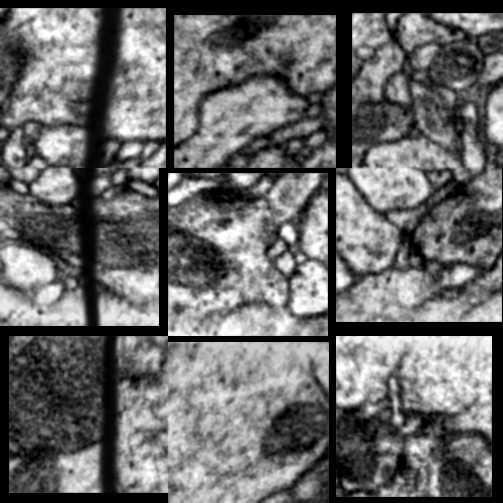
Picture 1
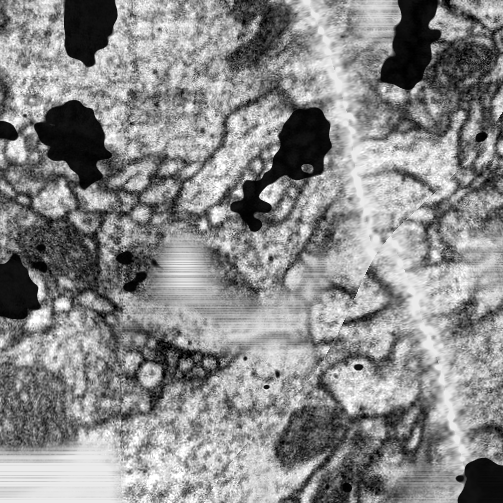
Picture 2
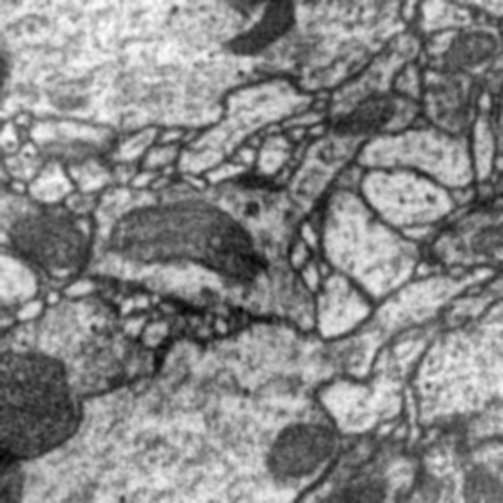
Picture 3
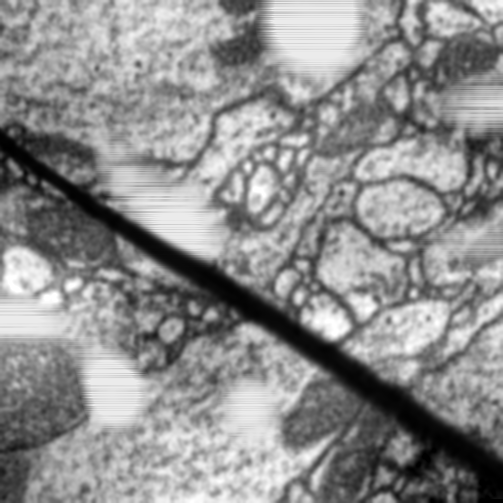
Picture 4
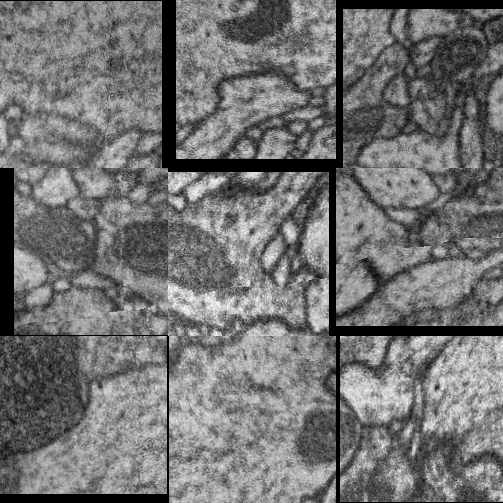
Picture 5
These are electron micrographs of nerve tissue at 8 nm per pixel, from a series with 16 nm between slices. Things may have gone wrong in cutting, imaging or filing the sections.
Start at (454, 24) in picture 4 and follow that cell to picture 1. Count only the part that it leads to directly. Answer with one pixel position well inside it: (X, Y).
(414, 30)

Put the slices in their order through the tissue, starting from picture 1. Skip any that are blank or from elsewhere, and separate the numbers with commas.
1, 3, 5, 2, 4

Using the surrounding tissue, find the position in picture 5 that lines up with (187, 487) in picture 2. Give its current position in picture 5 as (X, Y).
(218, 453)

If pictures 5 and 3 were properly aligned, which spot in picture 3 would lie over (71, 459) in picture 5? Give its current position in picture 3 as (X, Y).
(68, 466)

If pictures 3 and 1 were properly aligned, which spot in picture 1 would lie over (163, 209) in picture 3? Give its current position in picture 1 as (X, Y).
(118, 220)

